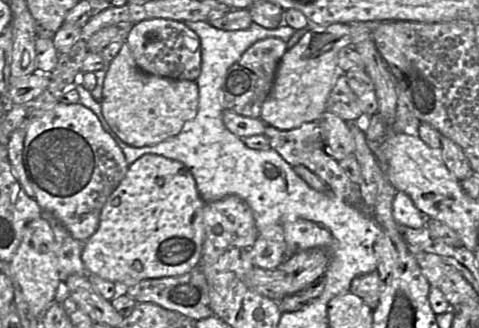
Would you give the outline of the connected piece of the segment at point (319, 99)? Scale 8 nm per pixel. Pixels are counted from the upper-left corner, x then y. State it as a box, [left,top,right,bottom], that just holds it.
[260,22,380,130]

